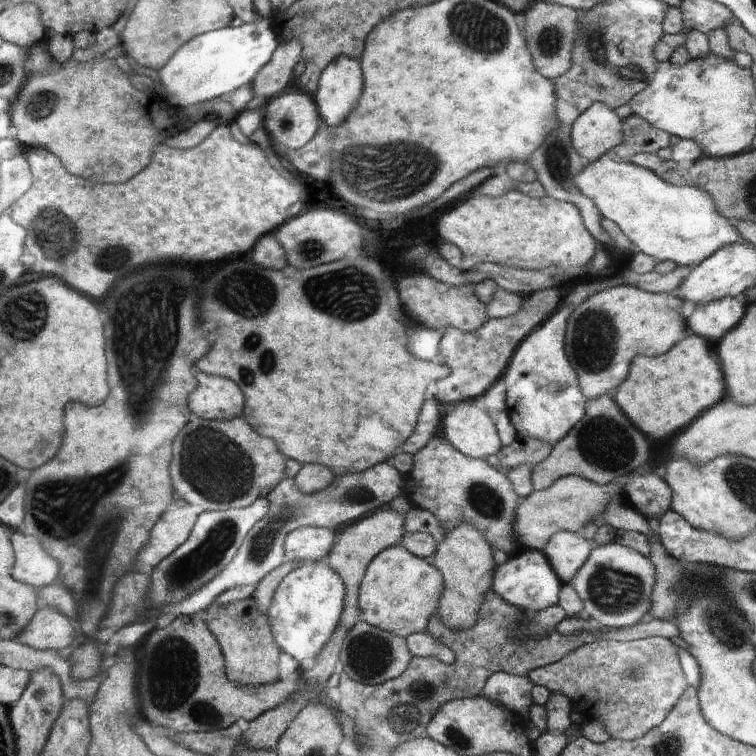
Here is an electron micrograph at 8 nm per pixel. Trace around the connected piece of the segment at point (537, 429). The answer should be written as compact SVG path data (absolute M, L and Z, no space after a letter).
M577 305L560 308L542 328L537 328L516 349L507 375L501 380L506 389L507 413L518 436L538 438L554 445L586 414L587 400L580 390L578 376L565 352L566 324Z

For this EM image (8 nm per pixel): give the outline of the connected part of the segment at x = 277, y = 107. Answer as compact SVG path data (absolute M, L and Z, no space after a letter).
M284 92L270 99L262 126L269 138L292 150L302 148L320 126L315 99L305 92Z

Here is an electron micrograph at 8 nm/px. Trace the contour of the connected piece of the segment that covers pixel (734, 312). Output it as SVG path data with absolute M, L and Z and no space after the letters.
M726 296L711 303L696 304L692 314L687 318L690 330L706 340L718 343L726 332L738 326L744 316L744 306L738 302L738 296Z

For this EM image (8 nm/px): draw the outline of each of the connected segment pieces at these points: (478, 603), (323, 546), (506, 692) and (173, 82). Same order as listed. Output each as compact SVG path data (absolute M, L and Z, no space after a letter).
M466 522L458 524L438 539L438 550L430 559L430 562L440 570L440 574L443 576L442 594L440 594L440 600L438 600L437 612L438 616L443 617L444 626L448 626L448 628L470 628L472 624L475 624L487 592L494 587L496 564L494 564L492 556L494 554L490 550L490 546L486 544L486 540L482 538L479 529L472 524L466 524Z
M300 527L291 531L286 538L286 560L292 562L292 560L302 560L302 561L320 561L322 556L330 554L331 548L335 544L337 538L336 531L324 527Z
M495 672L482 688L482 695L528 719L530 706L533 704L532 688L534 684L527 676Z
M270 18L258 22L244 23L236 28L226 27L204 33L180 48L171 63L164 67L159 79L167 88L160 90L162 96L178 109L192 108L196 104L206 104L222 94L232 94L240 86L250 85L256 72L266 64L276 47L279 36L274 32L275 25Z

